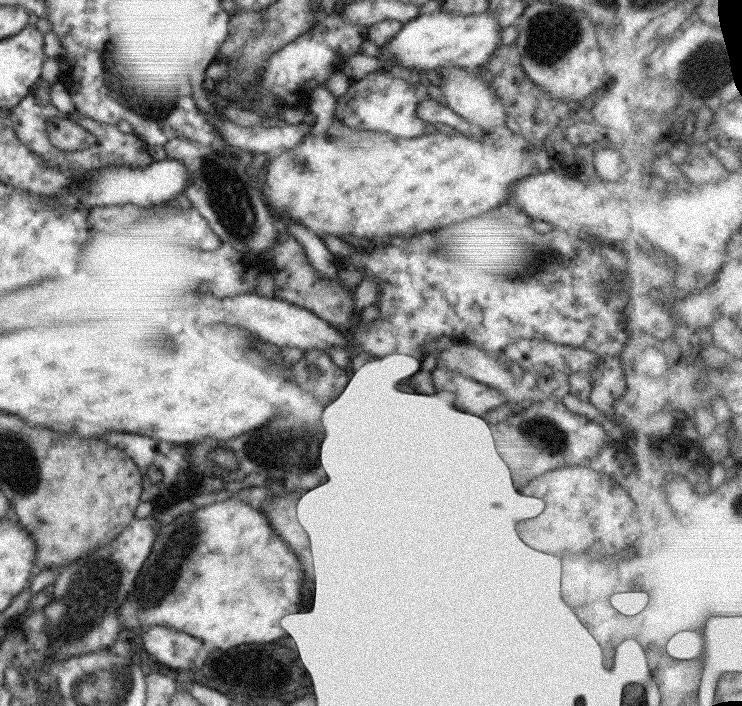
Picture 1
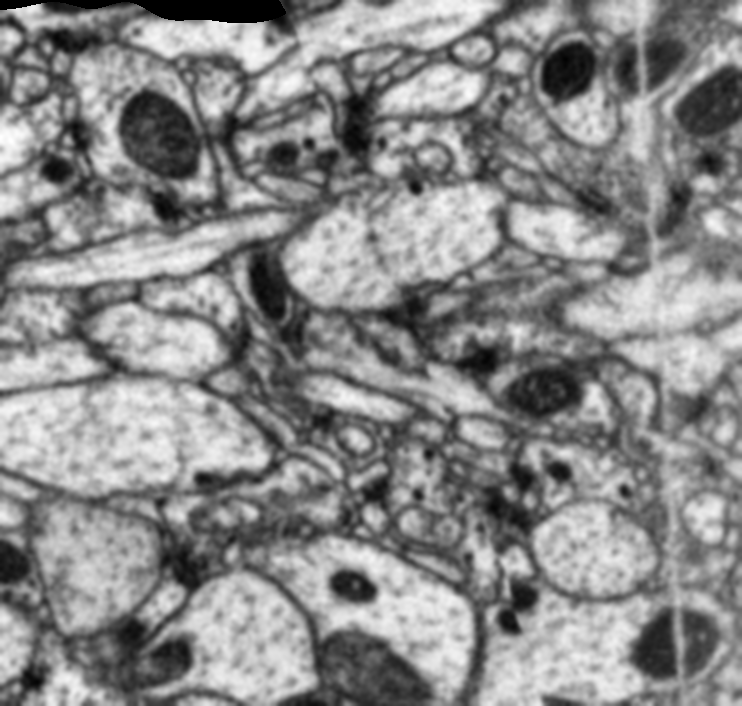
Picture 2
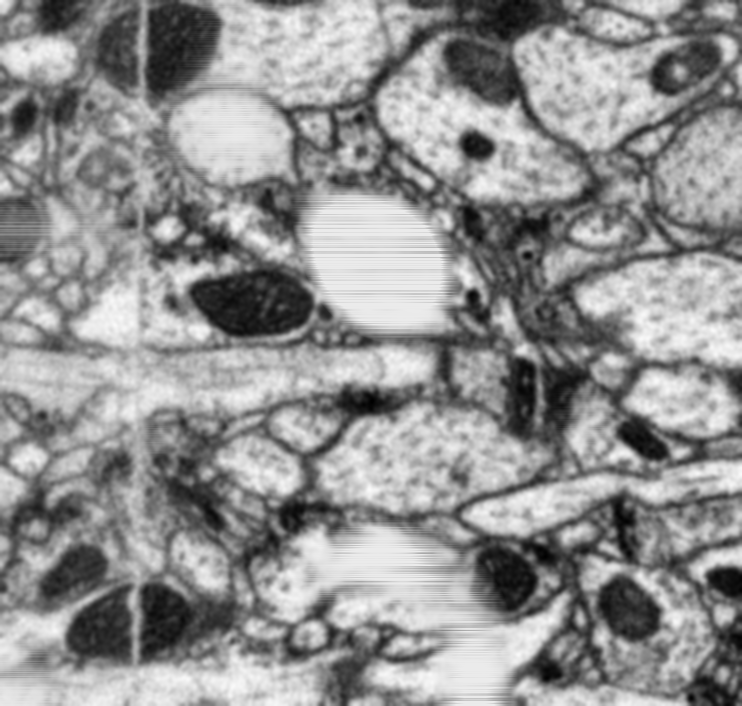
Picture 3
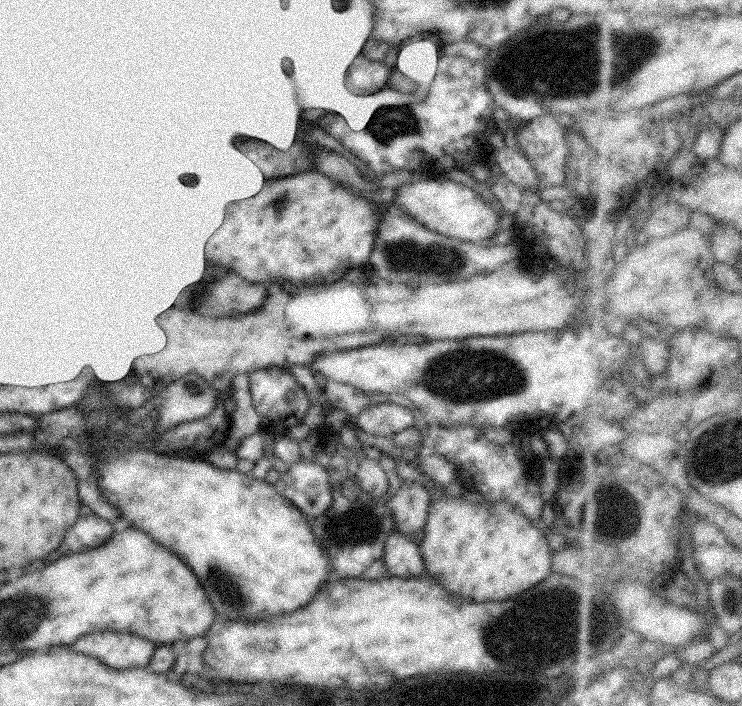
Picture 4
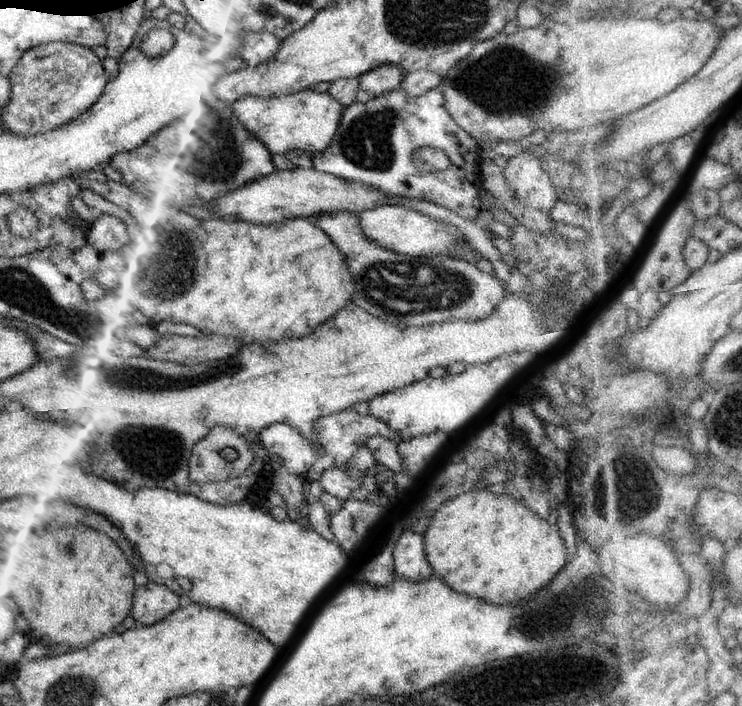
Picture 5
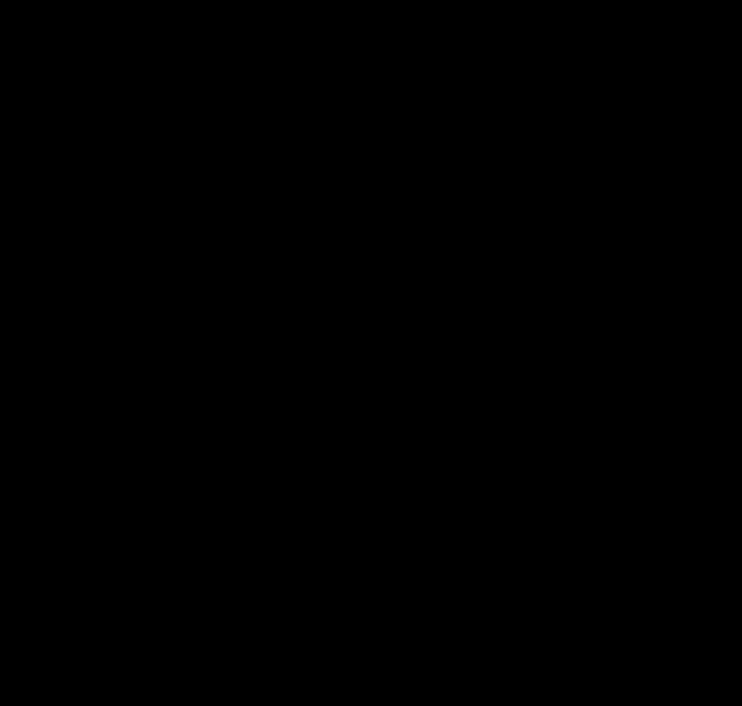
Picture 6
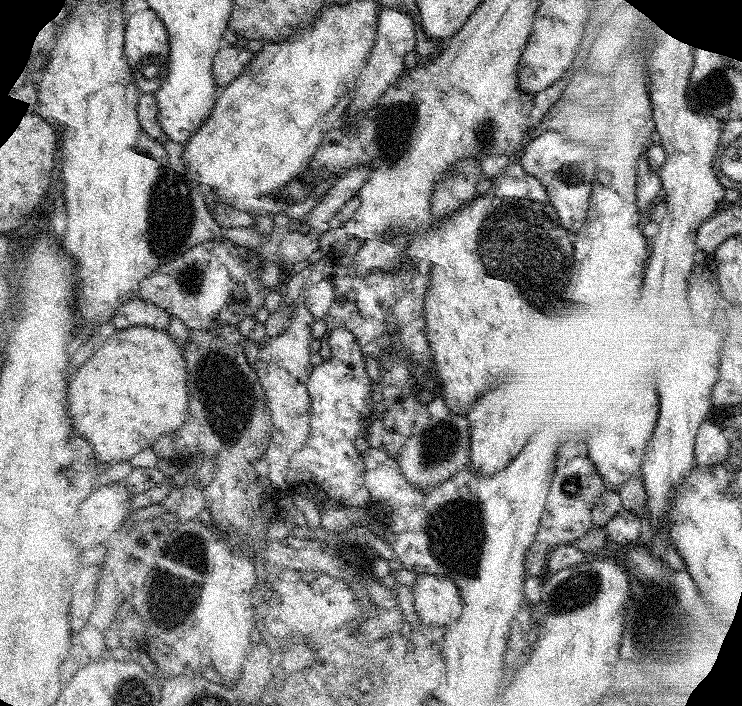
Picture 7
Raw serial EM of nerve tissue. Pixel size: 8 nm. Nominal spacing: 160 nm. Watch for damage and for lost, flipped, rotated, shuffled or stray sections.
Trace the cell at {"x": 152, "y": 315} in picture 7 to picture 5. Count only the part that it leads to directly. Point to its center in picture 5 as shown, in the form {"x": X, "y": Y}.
{"x": 411, "y": 563}

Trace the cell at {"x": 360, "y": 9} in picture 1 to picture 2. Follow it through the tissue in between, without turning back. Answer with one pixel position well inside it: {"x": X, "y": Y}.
{"x": 375, "y": 61}

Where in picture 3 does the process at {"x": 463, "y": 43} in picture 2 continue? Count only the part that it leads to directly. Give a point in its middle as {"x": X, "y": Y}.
{"x": 309, "y": 635}

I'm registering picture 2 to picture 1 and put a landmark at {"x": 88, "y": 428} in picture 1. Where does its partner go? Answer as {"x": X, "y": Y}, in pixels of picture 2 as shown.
{"x": 108, "y": 487}

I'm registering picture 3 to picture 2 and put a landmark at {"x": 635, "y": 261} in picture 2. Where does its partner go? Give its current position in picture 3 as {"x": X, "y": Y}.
{"x": 156, "y": 425}

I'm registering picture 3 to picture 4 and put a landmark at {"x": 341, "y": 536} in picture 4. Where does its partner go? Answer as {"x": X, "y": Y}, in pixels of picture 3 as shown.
{"x": 387, "y": 140}

